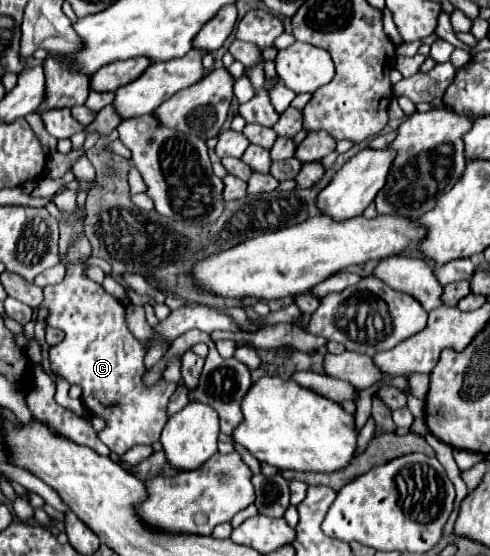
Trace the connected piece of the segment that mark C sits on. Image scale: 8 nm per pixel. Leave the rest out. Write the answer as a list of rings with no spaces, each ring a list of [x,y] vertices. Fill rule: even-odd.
[[[85,261],[69,265],[67,275],[65,267],[57,265],[35,277],[39,287],[45,287],[45,301],[41,307],[49,309],[47,325],[63,327],[65,341],[51,347],[51,371],[63,375],[69,383],[81,385],[85,407],[103,418],[106,427],[99,433],[99,439],[123,455],[135,445],[153,445],[159,441],[159,435],[167,423],[167,403],[175,393],[175,385],[161,379],[155,387],[145,387],[141,383],[145,375],[143,357],[147,343],[135,339],[125,325],[125,307],[113,295],[93,281],[85,273]],[[63,281],[63,283],[61,283]],[[59,283],[59,285],[55,285]]]

